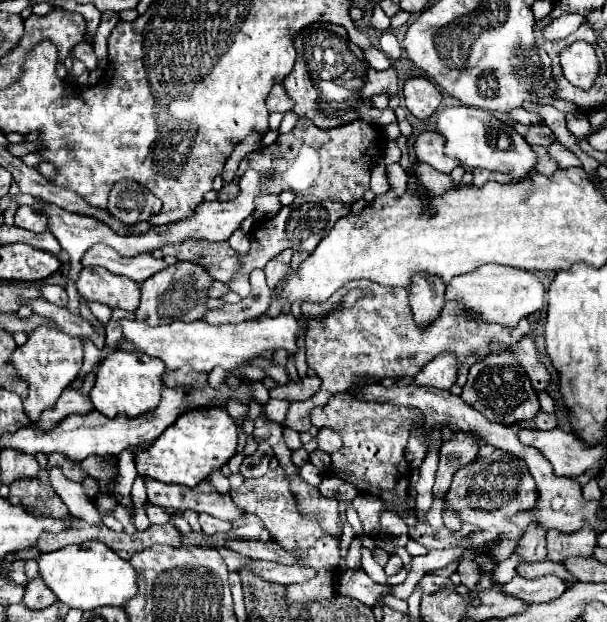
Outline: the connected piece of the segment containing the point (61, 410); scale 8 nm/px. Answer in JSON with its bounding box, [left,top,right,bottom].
[38,391,94,429]

